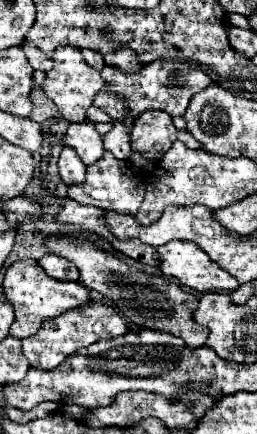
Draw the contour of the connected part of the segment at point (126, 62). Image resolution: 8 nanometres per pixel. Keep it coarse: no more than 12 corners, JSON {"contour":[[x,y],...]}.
{"contour":[[116,47],[106,65],[132,73],[144,67],[130,47]]}

